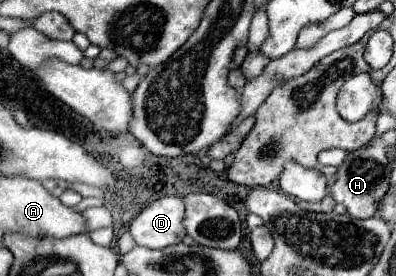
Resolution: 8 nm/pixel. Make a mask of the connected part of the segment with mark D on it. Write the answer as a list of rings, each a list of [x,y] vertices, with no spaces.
[[[164,195],[150,203],[130,225],[136,245],[148,249],[164,249],[182,243],[186,229],[182,225],[184,201],[178,195]]]

